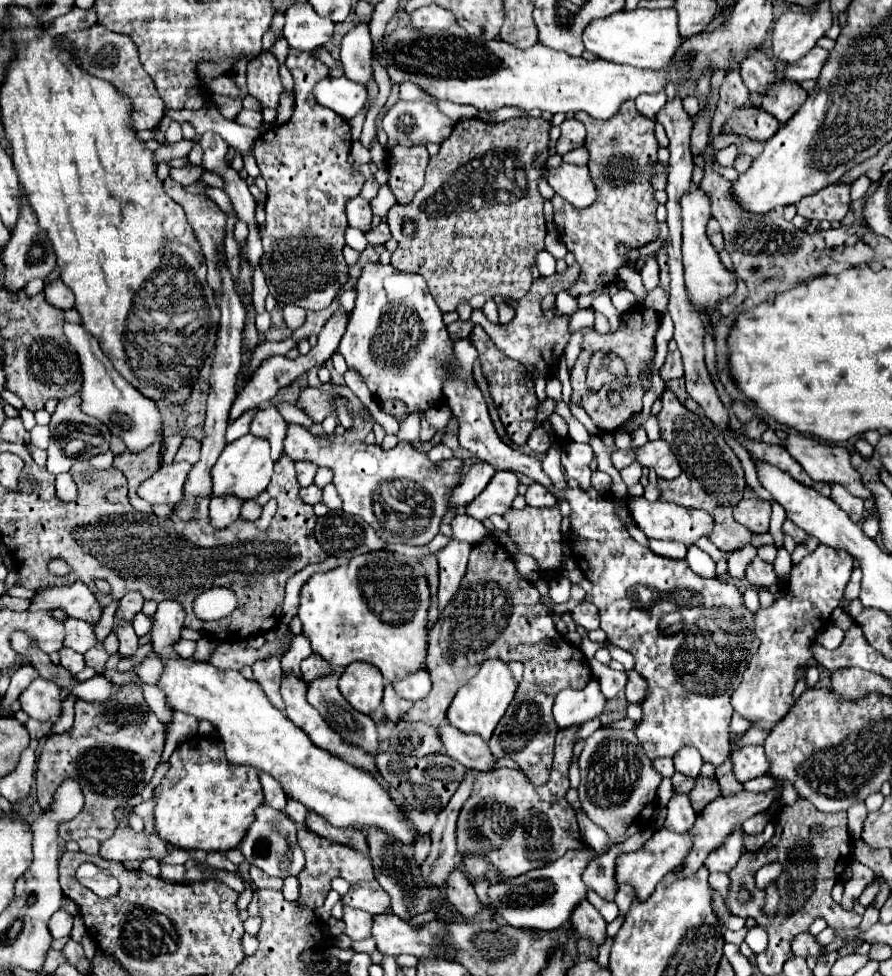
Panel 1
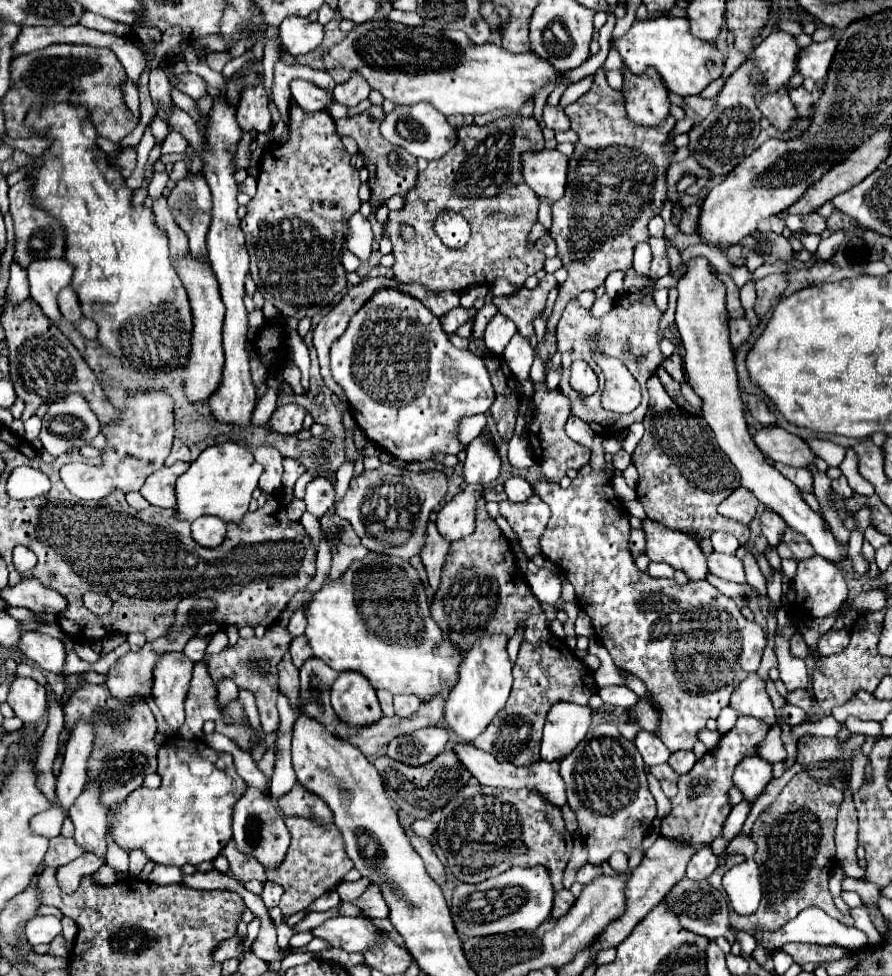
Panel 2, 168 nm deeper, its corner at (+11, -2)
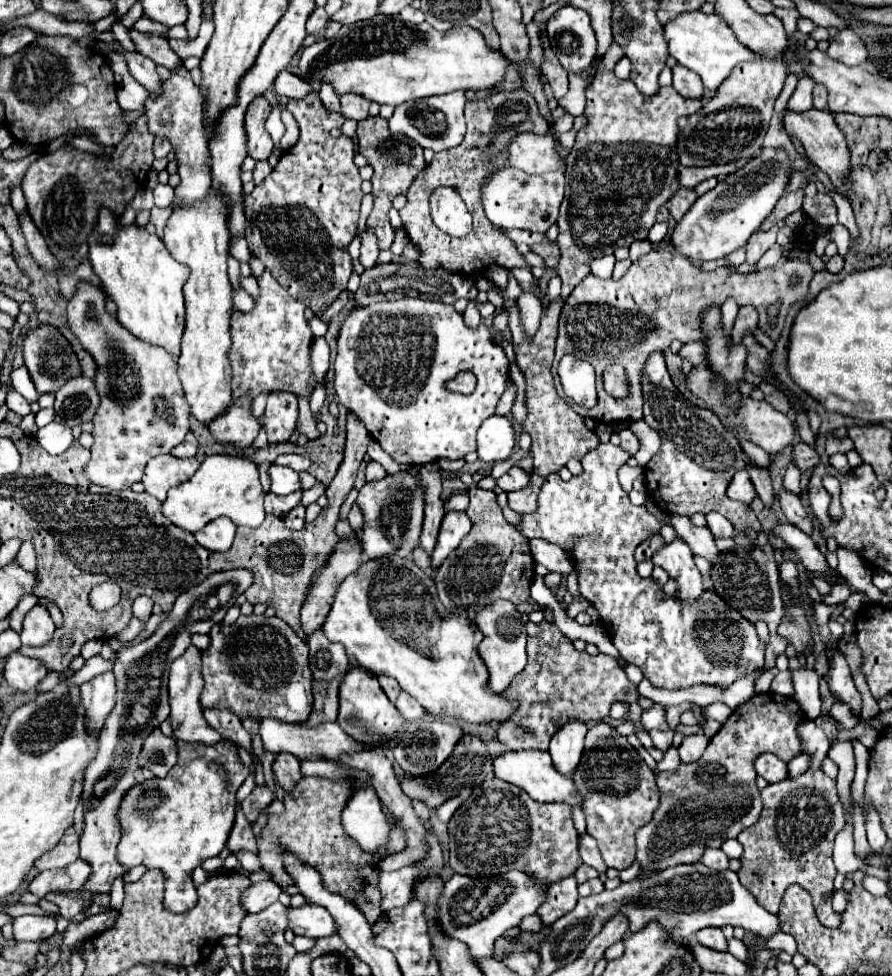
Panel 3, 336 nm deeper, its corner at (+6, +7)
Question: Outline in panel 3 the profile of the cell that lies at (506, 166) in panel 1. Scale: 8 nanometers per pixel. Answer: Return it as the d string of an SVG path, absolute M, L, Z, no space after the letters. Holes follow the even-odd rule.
M525 89L495 93L489 99L471 101L465 107L465 119L467 119L467 135L463 143L453 149L435 153L433 161L411 183L407 191L407 205L399 211L403 229L407 231L409 241L419 249L417 261L423 269L445 269L451 273L473 277L477 273L483 273L483 269L491 265L501 265L505 269L529 267L529 263L525 261L523 255L519 255L515 243L505 235L505 231L497 229L487 219L481 205L481 189L489 175L505 167L511 167L507 155L507 145L511 143L511 139L515 139L521 133L545 135L549 131L549 125L541 117L537 101ZM441 185L451 185L459 193L453 189L437 189ZM429 195L431 195L431 215L429 215ZM471 215L473 215L473 223L471 223ZM461 229L471 231L471 235L463 239L455 239L461 237ZM445 233L451 237L447 237Z

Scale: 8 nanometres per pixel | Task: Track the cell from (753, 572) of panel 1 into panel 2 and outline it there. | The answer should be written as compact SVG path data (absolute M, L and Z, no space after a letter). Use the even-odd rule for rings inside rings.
M712 552L706 562L708 562L708 570L710 570L714 576L718 576L718 578L722 578L722 580L738 582L738 584L744 584L744 582L746 582L742 560L738 560L736 556L726 556L726 554Z

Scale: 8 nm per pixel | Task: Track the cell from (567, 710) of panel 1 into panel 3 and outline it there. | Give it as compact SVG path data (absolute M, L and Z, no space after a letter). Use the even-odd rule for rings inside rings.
M569 719L561 727L561 731L557 729L557 733L551 737L549 753L553 757L553 765L557 767L557 771L561 771L567 777L573 775L581 759L585 733L587 733L587 725L581 719Z

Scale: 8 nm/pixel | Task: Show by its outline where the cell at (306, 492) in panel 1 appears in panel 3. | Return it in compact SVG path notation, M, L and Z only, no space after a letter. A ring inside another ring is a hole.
M303 505L293 507L293 509L285 515L285 525L287 525L289 529L303 529L303 525L305 525L305 507L303 507Z

